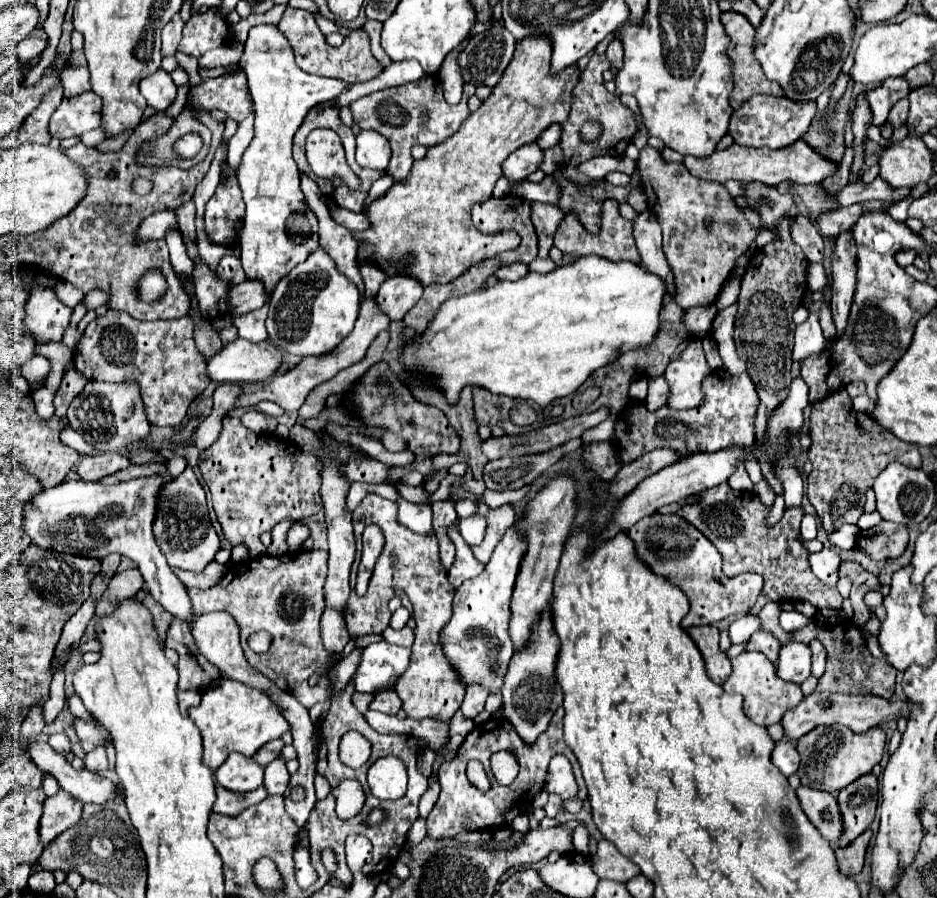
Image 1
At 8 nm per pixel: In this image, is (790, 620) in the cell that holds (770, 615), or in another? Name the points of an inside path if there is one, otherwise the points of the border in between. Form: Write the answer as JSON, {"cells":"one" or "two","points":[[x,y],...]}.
{"cells":"two","points":[[783,611],[781,611],[779,616],[779,624],[785,631],[793,633]]}

